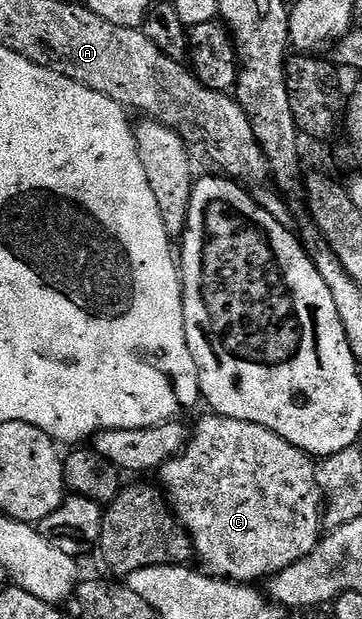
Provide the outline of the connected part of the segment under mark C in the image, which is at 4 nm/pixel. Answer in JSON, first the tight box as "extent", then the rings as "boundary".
{"extent":[158,413,322,584],"boundary":[[[207,413],[196,423],[196,428],[191,428],[188,436],[188,442],[184,445],[184,450],[176,455],[170,461],[166,461],[158,469],[160,475],[159,486],[166,496],[169,507],[172,508],[177,519],[188,531],[192,539],[192,549],[195,558],[200,558],[199,566],[210,575],[220,579],[236,580],[238,583],[251,584],[256,579],[267,580],[269,577],[276,575],[279,571],[284,571],[294,561],[300,561],[306,557],[321,541],[322,538],[322,500],[318,481],[316,480],[316,463],[313,456],[307,455],[302,449],[290,445],[278,433],[266,429],[262,425],[254,425],[250,421],[238,421],[225,415]]]}

